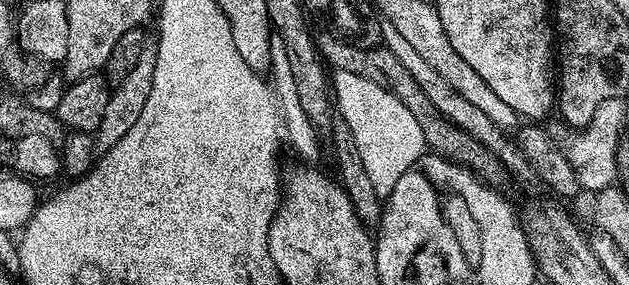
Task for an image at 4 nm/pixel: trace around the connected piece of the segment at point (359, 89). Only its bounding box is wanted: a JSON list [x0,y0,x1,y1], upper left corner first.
[331,70,426,192]

